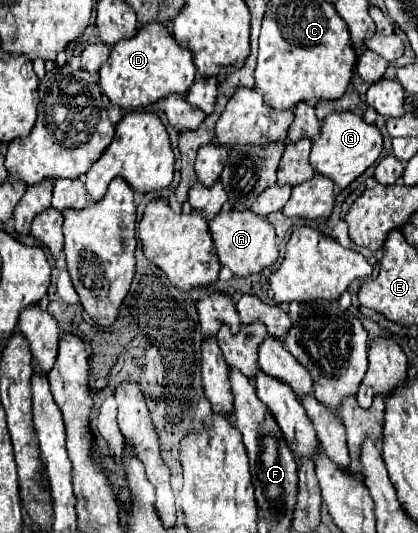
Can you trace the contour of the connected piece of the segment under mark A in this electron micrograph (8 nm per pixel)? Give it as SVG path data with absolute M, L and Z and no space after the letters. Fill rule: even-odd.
M222 209L210 221L210 233L212 233L214 249L216 249L220 263L226 265L236 277L246 277L246 275L258 273L278 259L274 225L266 217L260 217L258 213L254 213L250 209L246 209L246 211Z

